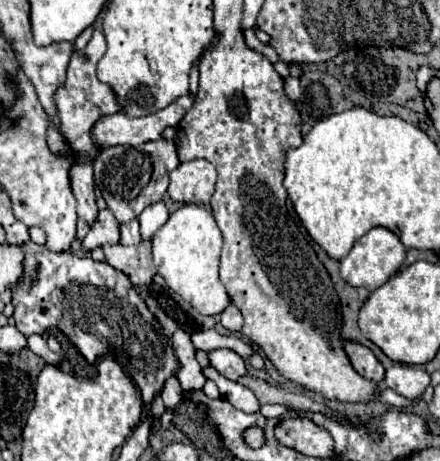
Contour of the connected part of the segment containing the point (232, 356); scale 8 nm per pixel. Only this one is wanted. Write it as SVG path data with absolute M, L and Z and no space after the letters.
M226 348L212 350L208 354L208 358L210 358L210 366L214 370L218 370L222 376L226 376L228 380L238 380L238 378L242 378L246 374L244 360L232 350L226 350Z

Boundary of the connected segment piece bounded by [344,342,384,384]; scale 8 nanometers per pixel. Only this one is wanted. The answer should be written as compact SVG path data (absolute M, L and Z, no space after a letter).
M348 342L344 346L354 370L366 378L366 380L372 380L376 384L380 384L384 380L384 368L382 364L378 362L378 358L374 356L374 352L362 344L356 344L356 342Z

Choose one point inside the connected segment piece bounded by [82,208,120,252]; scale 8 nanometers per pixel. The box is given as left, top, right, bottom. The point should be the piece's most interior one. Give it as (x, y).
(105, 230)

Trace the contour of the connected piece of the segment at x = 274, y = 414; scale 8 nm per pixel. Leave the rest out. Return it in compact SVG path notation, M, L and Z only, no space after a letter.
M264 404L260 406L260 414L266 418L280 418L286 412L286 408L282 404Z

